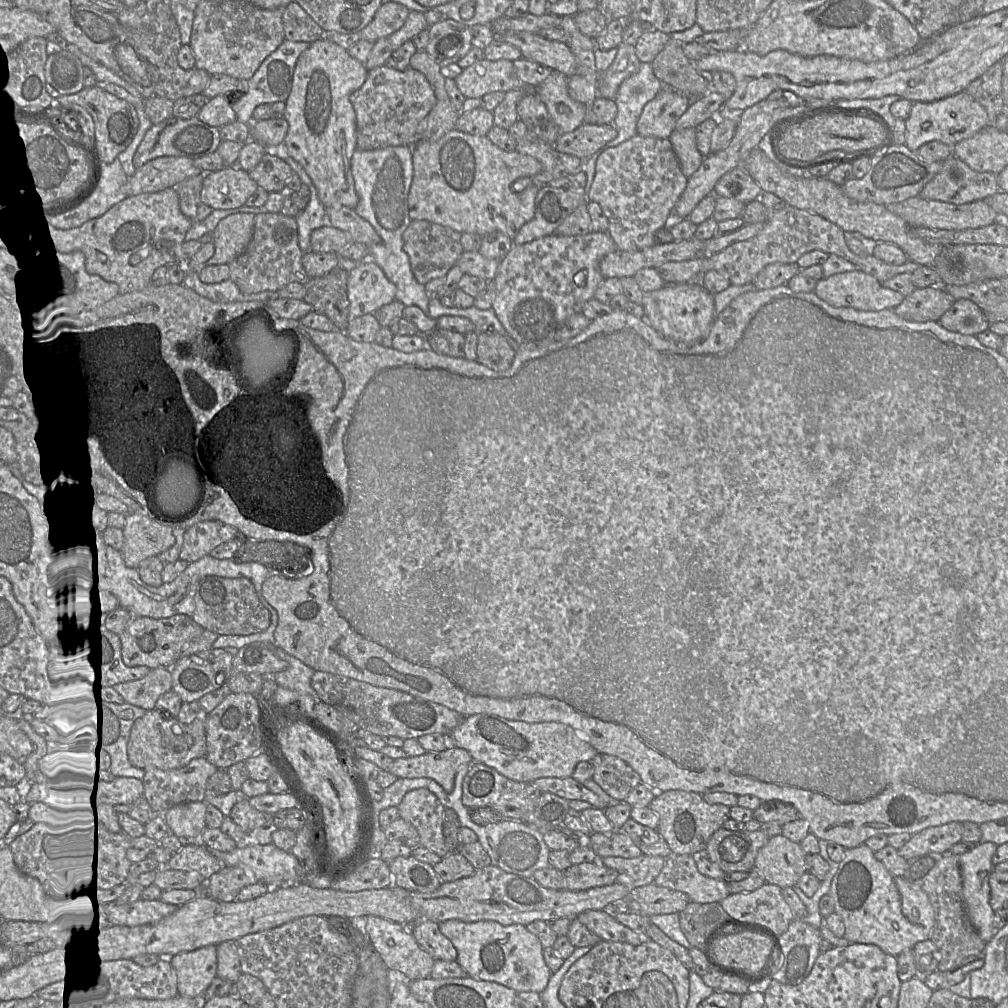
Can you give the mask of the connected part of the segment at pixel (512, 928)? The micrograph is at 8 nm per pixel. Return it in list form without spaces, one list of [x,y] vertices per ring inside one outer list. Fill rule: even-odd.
[[[450,919],[438,923],[442,934],[457,950],[457,962],[476,980],[493,981],[521,992],[541,993],[547,987],[552,972],[545,963],[539,938],[525,925],[502,925],[491,920],[463,922]]]

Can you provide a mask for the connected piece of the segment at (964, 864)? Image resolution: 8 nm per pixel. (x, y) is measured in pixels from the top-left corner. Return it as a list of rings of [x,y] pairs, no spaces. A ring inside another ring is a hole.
[[[981,842],[959,855],[965,909],[986,943],[997,931],[993,926],[995,911],[990,906],[989,886],[989,876],[994,868],[991,859],[997,847],[993,842]]]

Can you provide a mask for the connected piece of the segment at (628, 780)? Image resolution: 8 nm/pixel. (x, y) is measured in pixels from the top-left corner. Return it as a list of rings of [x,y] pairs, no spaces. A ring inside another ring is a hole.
[[[597,753],[591,764],[592,779],[616,801],[625,801],[629,792],[642,783],[639,774],[616,756]]]

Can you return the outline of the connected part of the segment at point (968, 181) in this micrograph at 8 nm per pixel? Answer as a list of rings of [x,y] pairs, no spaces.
[[[951,155],[941,162],[938,173],[924,186],[919,197],[952,204],[984,200],[999,191],[997,175],[977,172]]]

